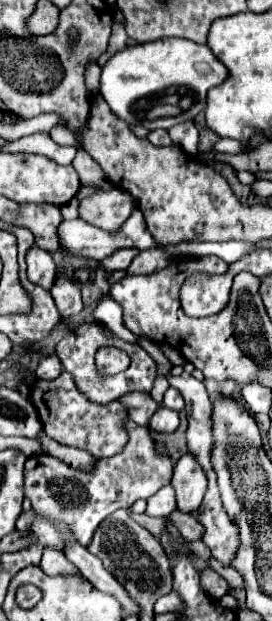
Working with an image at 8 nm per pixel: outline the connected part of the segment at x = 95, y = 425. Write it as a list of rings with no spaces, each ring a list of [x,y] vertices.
[[[61,372],[55,380],[35,380],[29,394],[31,402],[41,410],[41,422],[49,436],[65,446],[81,448],[93,454],[95,458],[109,458],[119,454],[127,444],[127,430],[123,422],[127,422],[129,414],[119,400],[111,400],[103,406],[95,406],[95,402],[87,402],[71,374]]]

